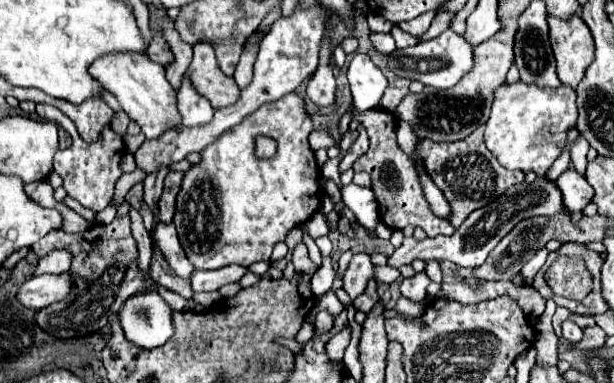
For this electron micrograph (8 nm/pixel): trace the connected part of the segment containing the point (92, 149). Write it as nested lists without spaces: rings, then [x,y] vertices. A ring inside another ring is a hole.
[[[38,104],[36,106],[36,114],[42,118],[42,120],[50,120],[58,126],[62,126],[70,136],[72,136],[72,146],[66,148],[66,150],[60,150],[56,152],[54,156],[54,170],[62,176],[64,180],[64,188],[68,192],[70,198],[78,200],[80,204],[88,204],[90,210],[94,212],[100,212],[108,206],[110,198],[114,196],[114,186],[116,186],[116,180],[122,176],[122,170],[120,170],[120,158],[122,154],[126,152],[126,146],[124,146],[124,140],[122,136],[118,136],[110,126],[104,126],[100,138],[96,144],[86,144],[74,122],[62,114],[58,108],[54,106],[48,106],[48,104]]]

